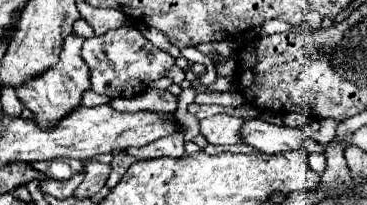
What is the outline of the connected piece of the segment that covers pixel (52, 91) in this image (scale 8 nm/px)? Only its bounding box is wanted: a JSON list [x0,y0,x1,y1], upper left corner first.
[17,32,91,128]

